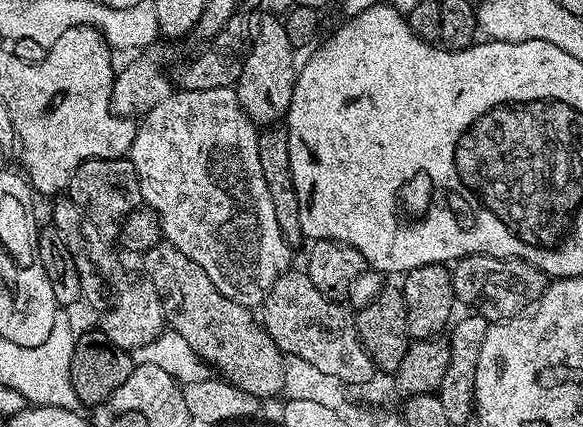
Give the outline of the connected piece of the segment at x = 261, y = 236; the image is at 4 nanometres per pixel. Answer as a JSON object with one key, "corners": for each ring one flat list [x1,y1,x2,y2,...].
{"corners":[[233,87,199,89,198,91,177,89,174,92,174,95,165,93,162,99,153,104,152,109,143,115,137,129,137,136,127,156,137,174,137,184,141,190,142,200,149,209,156,211,160,216,161,234,164,242,179,249,179,253,191,257,191,261,195,261,195,265,199,265,199,269,203,269,203,273,207,273,207,277,211,277,215,289,219,289,219,293,223,293,223,297,250,309,260,308,265,302,271,285,275,285,277,278,290,270,289,251,291,251,291,245,283,237,283,233,279,229,279,221,275,221,271,193,267,189,267,181,263,181,263,169,259,166,258,128,249,120,247,113,239,105,239,97]]}

